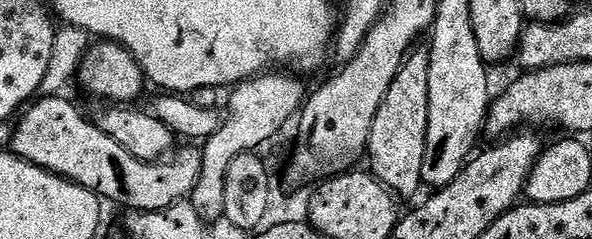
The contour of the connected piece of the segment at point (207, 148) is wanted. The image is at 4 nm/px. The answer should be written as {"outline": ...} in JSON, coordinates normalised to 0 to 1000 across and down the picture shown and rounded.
{"outline":[[[458,293],[449,310],[426,318],[422,335],[409,335],[389,372],[390,406],[383,418],[383,485],[340,619],[336,674],[336,741],[329,749],[329,782],[319,808],[319,849],[336,883],[338,904],[351,929],[375,908],[380,862],[380,728],[387,711],[387,678],[416,636],[436,640],[443,603],[451,603],[471,548],[478,519],[500,498],[502,473],[515,431],[512,351],[503,314],[480,310],[471,293]]]}

